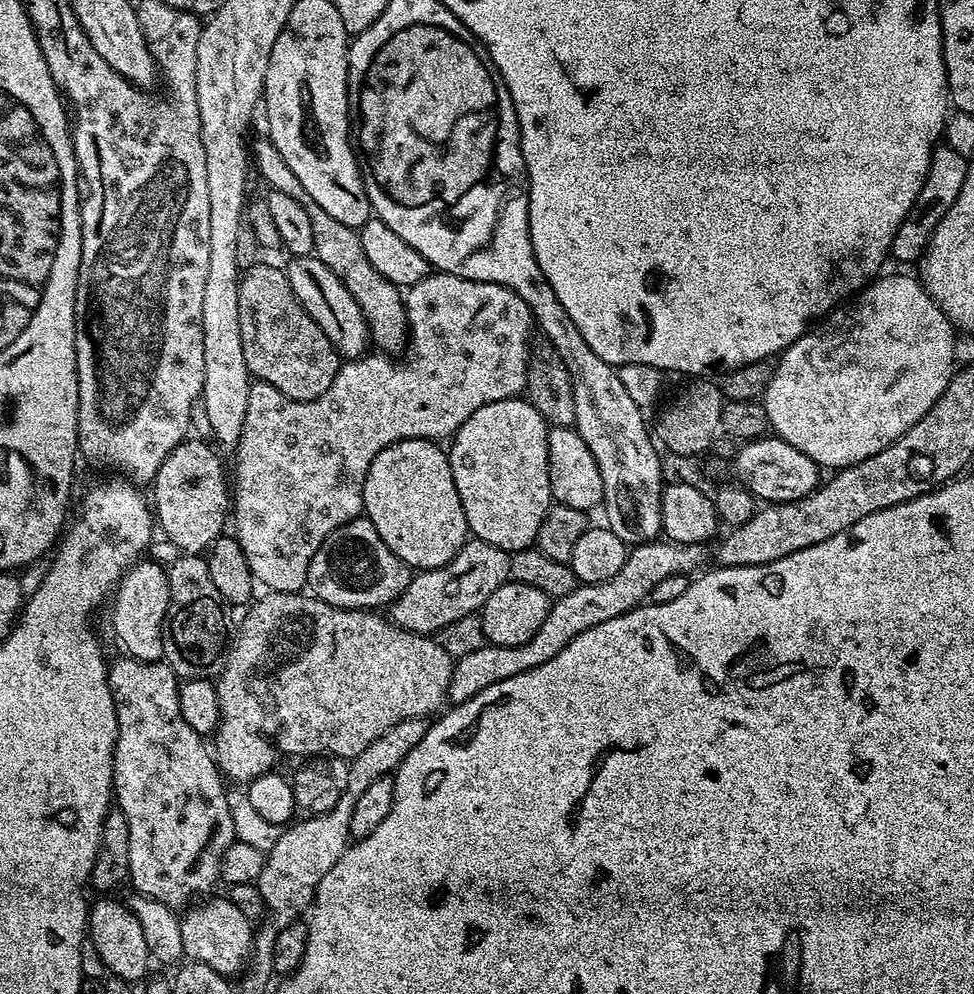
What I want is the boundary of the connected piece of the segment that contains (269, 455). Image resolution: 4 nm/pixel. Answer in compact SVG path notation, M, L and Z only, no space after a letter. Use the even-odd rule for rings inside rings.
M433 271L424 276L418 283L403 293L404 309L408 315L408 331L410 339L406 345L408 364L395 364L388 354L365 355L363 358L352 358L341 363L334 382L330 382L330 390L316 400L292 400L286 394L279 392L274 386L263 382L253 383L250 390L250 402L246 406L246 422L242 426L242 438L234 449L236 456L236 484L234 480L234 520L236 529L234 535L246 554L246 562L250 562L250 570L257 581L265 584L268 592L299 592L305 591L308 582L308 571L314 554L318 554L318 546L326 542L326 538L338 526L357 519L364 511L364 483L370 470L370 462L383 448L397 444L399 440L414 440L423 438L433 442L443 441L456 435L457 430L483 404L502 402L519 397L524 392L528 381L528 361L530 359L530 344L528 339L534 333L532 311L517 292L503 288L500 284L487 284L477 280L467 280L449 272Z

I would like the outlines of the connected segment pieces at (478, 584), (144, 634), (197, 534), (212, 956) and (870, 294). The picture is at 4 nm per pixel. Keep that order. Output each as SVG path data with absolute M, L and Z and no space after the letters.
M469 539L454 554L450 562L437 568L425 568L413 575L412 581L402 594L390 605L393 624L408 632L435 634L458 618L479 613L486 598L498 590L498 586L509 583L511 555L490 542Z
M141 558L124 573L114 589L112 604L112 628L133 660L159 661L164 655L166 643L165 624L168 618L168 574L165 565L155 564L149 558Z
M185 438L162 462L158 470L154 483L150 488L150 500L154 505L154 520L164 531L164 536L173 544L174 547L180 548L181 553L207 553L208 549L221 534L225 531L224 519L230 516L230 484L224 481L224 464L220 461L221 453L217 451L211 443L203 444L203 439Z
M204 898L193 903L180 916L184 956L189 961L210 966L210 970L214 970L219 976L232 978L235 972L236 976L245 971L246 961L252 953L254 924L234 906L229 898L208 899L212 898Z
M915 275L883 276L873 279L871 283L851 297L844 306L848 308L841 307L839 310L833 311L827 319L817 323L811 331L799 336L789 348L779 353L774 364L772 381L762 397L769 429L787 444L794 446L794 450L802 450L802 454L806 454L806 458L810 458L824 470L839 470L851 464L857 464L862 462L862 458L870 458L874 454L878 454L878 450L886 450L886 446L890 446L890 442L898 442L898 438L902 438L902 434L906 434L910 430L910 426L914 426L914 422L922 419L930 410L930 406L934 406L934 402L938 402L938 398L942 398L946 386L952 381L954 371L952 363L956 360L957 333L946 318L946 314L937 306L936 299L925 290Z

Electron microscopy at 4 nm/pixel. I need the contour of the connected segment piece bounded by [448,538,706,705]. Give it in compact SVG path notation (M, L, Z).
M667 538L635 545L629 551L622 570L618 570L612 580L601 584L580 584L570 590L570 594L555 600L548 609L546 622L538 626L538 634L534 634L530 642L522 642L522 646L485 643L484 647L474 650L474 654L459 657L452 666L448 700L453 705L465 704L474 698L474 694L482 694L486 686L494 686L494 682L506 682L506 678L514 678L514 674L526 674L526 670L534 670L534 666L550 662L550 658L578 638L582 630L590 630L590 626L598 626L598 622L610 622L610 618L618 618L631 608L641 607L648 600L650 590L654 590L662 578L688 576L695 568L703 569L704 551L705 545L674 544Z

